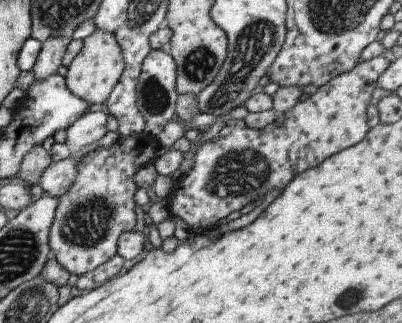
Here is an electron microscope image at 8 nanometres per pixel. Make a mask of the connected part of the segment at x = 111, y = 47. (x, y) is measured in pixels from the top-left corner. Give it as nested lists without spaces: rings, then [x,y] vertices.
[[[95,28],[92,34],[83,39],[80,52],[74,57],[67,69],[65,76],[67,87],[76,96],[86,100],[89,106],[91,104],[104,106],[125,69],[125,60],[118,39],[110,31],[106,32]]]

